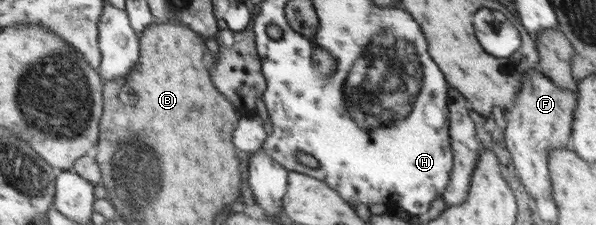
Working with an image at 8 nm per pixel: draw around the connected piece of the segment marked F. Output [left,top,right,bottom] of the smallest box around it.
[501,68,576,199]

